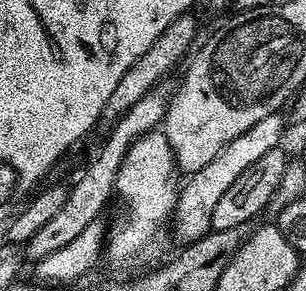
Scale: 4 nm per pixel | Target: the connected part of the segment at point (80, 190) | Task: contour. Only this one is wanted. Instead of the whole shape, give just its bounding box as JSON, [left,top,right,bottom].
[25,85,173,263]

